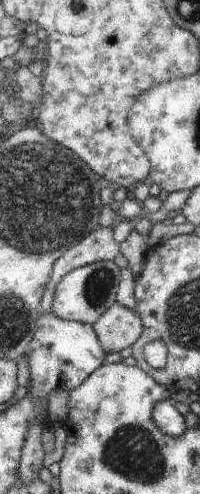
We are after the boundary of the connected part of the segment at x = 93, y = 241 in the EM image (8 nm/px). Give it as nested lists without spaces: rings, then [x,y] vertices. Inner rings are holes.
[[[100,225],[93,233],[87,235],[83,241],[65,251],[53,264],[52,274],[40,303],[41,313],[50,312],[55,286],[69,271],[98,261],[113,261],[119,253],[119,243],[113,239],[113,230],[111,228],[103,228]]]

